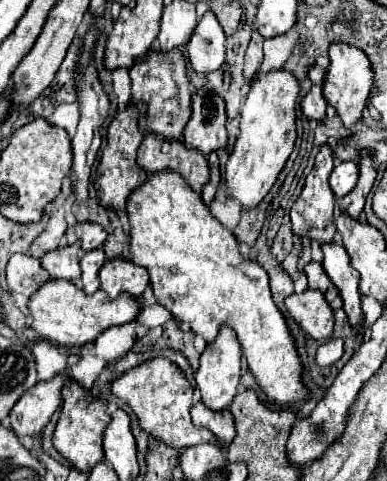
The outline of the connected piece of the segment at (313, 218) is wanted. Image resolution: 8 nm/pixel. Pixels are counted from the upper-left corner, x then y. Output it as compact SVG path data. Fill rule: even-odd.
M325 145L321 147L319 155L315 157L315 167L313 171L307 175L305 179L305 187L301 191L301 195L297 197L297 201L291 207L291 223L293 223L293 233L297 237L307 237L307 239L315 239L321 243L333 243L333 237L337 233L337 227L333 223L333 207L335 207L335 197L333 191L329 187L329 175L333 171L333 153L331 149Z

